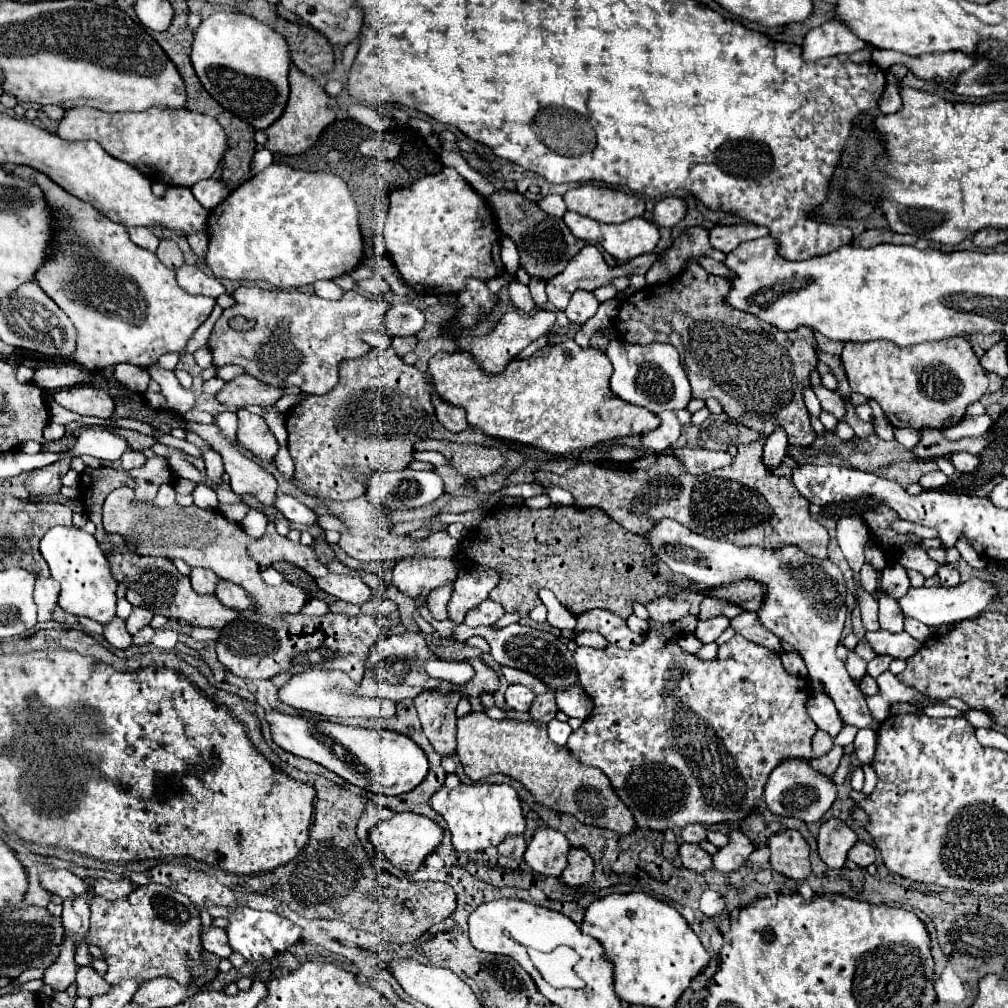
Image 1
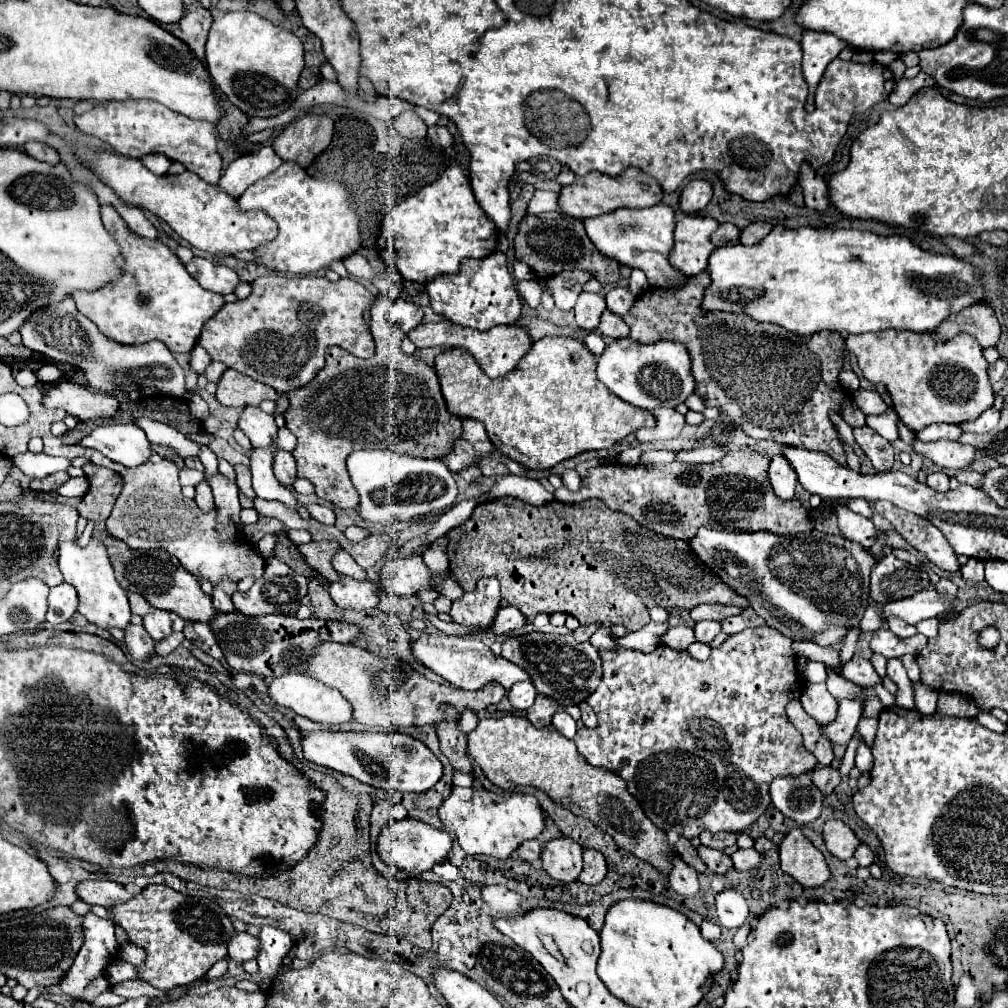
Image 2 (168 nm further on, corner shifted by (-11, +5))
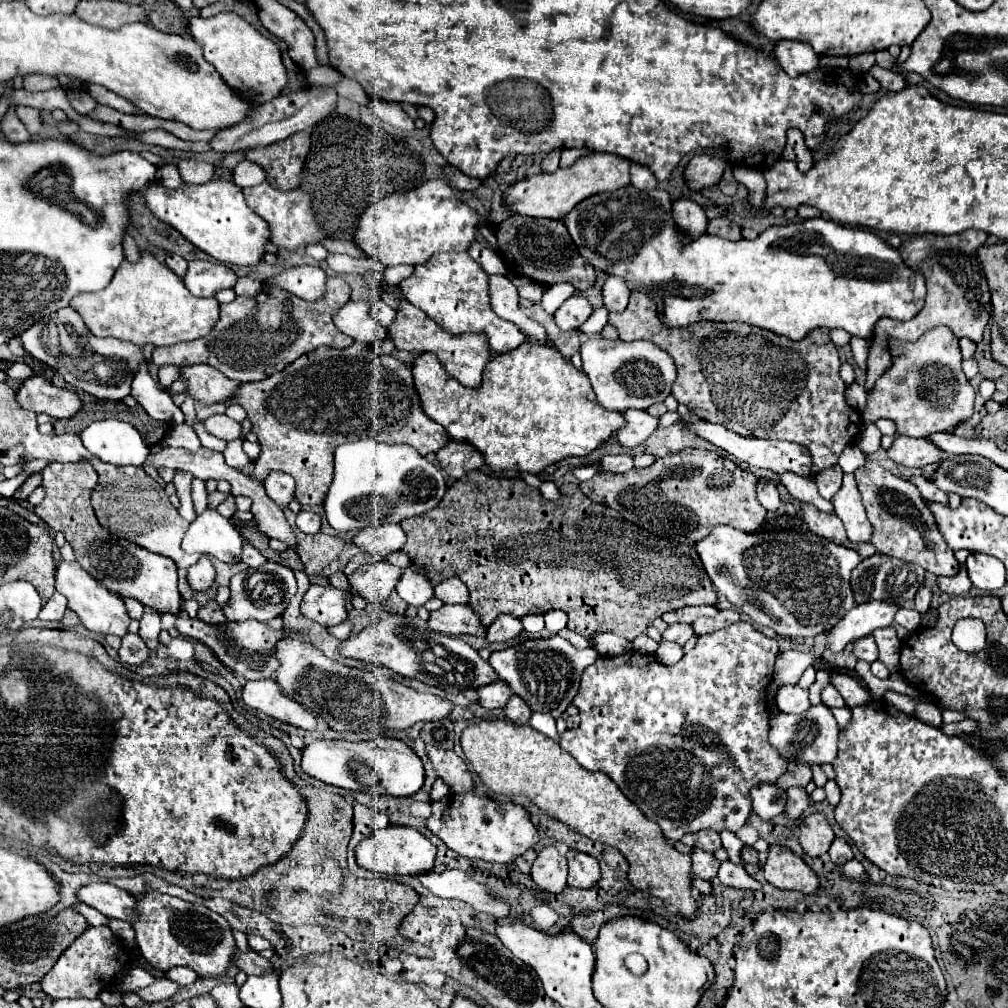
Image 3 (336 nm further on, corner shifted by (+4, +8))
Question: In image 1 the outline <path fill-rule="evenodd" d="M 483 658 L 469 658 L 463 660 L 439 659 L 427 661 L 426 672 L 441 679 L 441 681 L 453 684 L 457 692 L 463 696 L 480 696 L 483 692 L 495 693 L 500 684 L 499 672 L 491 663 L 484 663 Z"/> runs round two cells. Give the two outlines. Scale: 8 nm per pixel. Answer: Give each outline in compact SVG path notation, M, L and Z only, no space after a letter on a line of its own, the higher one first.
M469 658L463 661L469 663L473 669L473 677L468 683L456 687L457 692L463 696L473 697L480 696L483 692L495 693L500 684L499 672L495 670L494 665L491 663L484 663L486 659L483 658Z
M442 658L427 661L425 668L431 677L452 683L454 688L468 683L473 677L472 666L463 660L448 660Z

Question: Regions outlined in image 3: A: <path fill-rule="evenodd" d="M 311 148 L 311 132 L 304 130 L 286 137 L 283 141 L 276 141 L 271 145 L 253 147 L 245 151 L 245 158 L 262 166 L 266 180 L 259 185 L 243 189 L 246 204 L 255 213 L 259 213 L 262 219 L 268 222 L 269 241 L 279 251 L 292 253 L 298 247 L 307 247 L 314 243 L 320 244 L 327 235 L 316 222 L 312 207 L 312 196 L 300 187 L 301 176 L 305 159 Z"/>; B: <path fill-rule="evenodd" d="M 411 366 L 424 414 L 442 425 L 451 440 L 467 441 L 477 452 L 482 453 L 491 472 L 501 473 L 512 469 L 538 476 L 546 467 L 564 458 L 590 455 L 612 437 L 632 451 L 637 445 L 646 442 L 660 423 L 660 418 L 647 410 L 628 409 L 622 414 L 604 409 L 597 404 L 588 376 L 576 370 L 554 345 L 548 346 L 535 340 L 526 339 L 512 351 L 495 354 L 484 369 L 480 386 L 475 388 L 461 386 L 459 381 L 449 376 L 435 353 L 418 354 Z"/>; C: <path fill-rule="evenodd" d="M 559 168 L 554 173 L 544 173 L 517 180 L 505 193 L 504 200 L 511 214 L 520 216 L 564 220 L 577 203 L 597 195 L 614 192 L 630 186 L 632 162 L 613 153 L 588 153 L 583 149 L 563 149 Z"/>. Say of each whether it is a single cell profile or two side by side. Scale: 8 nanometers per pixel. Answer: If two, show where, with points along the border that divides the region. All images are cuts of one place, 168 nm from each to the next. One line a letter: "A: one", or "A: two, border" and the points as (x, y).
A: two, border (266, 180), (284, 190), (298, 186)
B: two, border (623, 414), (626, 423), (613, 437)
C: two, border (588, 153), (580, 156), (570, 165), (559, 168)

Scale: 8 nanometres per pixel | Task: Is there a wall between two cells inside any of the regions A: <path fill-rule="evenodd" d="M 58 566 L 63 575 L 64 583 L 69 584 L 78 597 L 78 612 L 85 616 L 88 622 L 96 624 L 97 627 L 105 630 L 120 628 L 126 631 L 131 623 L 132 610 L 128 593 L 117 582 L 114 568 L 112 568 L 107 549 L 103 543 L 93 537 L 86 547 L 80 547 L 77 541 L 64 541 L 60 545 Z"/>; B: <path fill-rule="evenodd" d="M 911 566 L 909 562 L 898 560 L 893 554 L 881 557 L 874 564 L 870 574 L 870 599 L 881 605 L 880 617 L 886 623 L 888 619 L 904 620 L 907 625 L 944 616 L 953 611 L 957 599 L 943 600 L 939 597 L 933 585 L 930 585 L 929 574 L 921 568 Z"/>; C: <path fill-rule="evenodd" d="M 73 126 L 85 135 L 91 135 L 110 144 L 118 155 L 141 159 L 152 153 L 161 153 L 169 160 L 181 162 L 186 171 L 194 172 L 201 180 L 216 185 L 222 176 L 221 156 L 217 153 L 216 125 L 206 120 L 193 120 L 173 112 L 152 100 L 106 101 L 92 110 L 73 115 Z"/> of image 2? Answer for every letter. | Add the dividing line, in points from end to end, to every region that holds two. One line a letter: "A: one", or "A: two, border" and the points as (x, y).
A: one
B: two, border (930, 585), (913, 595), (894, 599), (881, 606)
C: one

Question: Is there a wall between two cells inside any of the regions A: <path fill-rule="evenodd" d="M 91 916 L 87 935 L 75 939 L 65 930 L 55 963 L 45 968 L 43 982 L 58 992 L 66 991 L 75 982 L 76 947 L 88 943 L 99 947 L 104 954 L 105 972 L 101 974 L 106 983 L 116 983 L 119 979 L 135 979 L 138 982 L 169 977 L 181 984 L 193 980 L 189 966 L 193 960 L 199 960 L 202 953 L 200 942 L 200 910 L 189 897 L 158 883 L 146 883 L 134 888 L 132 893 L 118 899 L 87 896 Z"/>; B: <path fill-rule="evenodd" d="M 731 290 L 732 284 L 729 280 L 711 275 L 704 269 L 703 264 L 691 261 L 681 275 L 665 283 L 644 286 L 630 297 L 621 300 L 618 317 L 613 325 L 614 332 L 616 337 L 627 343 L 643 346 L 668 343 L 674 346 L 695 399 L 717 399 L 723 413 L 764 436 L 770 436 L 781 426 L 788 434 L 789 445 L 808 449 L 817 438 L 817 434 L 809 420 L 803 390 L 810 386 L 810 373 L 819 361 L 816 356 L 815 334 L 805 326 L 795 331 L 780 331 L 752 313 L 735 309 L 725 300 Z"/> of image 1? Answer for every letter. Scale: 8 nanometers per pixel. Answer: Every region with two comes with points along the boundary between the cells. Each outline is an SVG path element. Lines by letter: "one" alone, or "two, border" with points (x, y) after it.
A: one
B: one

